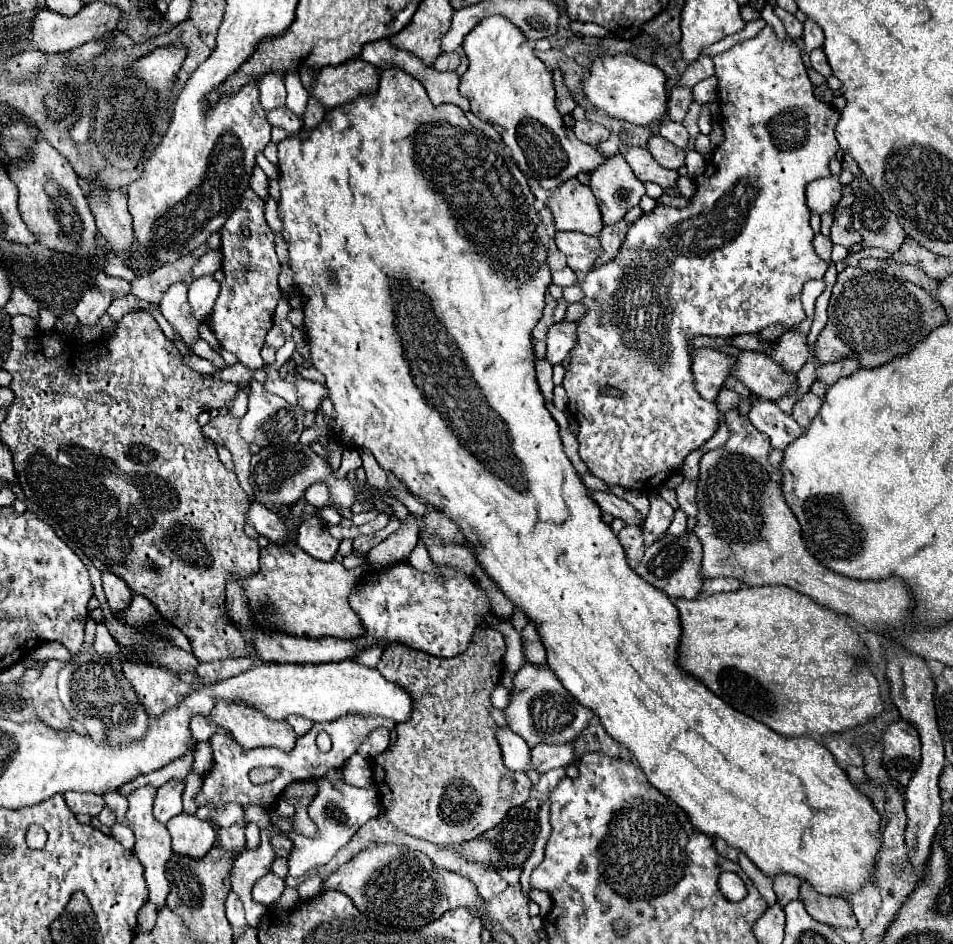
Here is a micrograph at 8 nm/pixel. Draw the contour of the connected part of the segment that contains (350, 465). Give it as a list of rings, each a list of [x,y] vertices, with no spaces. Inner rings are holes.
[[[344,448],[342,452],[342,466],[338,468],[338,476],[346,476],[346,472],[350,470],[358,470],[362,466],[362,458],[358,454],[356,448]]]

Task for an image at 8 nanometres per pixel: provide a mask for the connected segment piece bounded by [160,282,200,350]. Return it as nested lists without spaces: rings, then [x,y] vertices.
[[[182,282],[170,286],[164,298],[160,300],[160,310],[164,318],[170,322],[170,326],[176,330],[176,334],[182,338],[186,348],[192,350],[194,342],[200,340],[200,322],[192,316],[186,292],[188,286]]]

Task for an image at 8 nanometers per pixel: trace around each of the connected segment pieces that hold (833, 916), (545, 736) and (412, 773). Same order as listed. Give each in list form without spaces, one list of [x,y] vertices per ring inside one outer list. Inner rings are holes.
[[[802,882],[800,886],[800,900],[806,906],[806,912],[818,920],[824,922],[832,928],[856,928],[856,918],[854,912],[844,898],[832,898],[832,896],[822,896],[814,890],[812,886]]]
[[[524,664],[514,676],[514,690],[510,696],[510,704],[504,710],[506,724],[518,736],[526,740],[530,748],[536,744],[572,744],[582,730],[590,724],[594,714],[580,706],[580,702],[570,696],[570,692],[560,684],[560,680],[552,674],[548,666],[532,666]]]
[[[478,628],[470,646],[454,658],[432,658],[426,652],[406,648],[392,642],[384,648],[378,662],[378,672],[392,684],[402,686],[414,700],[410,718],[396,724],[398,740],[390,752],[374,758],[374,784],[380,790],[382,812],[398,830],[416,838],[424,838],[438,846],[462,844],[478,838],[484,830],[502,822],[510,808],[528,800],[532,782],[526,772],[512,772],[502,766],[502,752],[494,738],[494,720],[488,714],[490,694],[502,676],[502,658],[506,652],[504,636],[494,628]]]

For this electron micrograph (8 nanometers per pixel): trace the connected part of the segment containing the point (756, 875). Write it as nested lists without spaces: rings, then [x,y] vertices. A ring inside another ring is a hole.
[[[740,852],[738,864],[742,866],[744,874],[754,882],[754,886],[758,888],[758,892],[762,894],[762,898],[764,898],[768,904],[776,904],[776,894],[774,894],[774,890],[772,890],[772,878],[764,876],[764,874],[752,864],[752,860],[750,860],[746,854],[742,854],[742,852]]]

